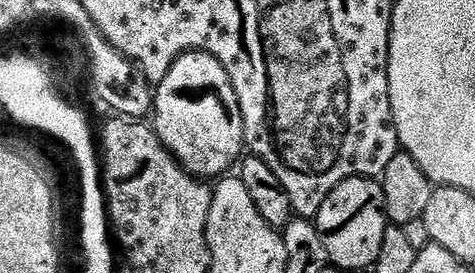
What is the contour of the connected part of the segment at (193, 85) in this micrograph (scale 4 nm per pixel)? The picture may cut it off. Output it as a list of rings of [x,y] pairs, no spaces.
[[[189,51],[185,55],[180,55],[175,61],[175,65],[171,67],[171,73],[167,73],[167,77],[155,87],[155,98],[153,100],[153,111],[157,115],[157,123],[155,122],[155,130],[157,136],[173,156],[177,158],[177,162],[181,164],[185,170],[198,177],[210,177],[209,175],[217,175],[221,177],[226,174],[225,171],[229,166],[236,164],[242,158],[243,152],[246,150],[245,145],[245,122],[243,121],[243,113],[239,109],[239,97],[235,97],[235,89],[231,85],[231,77],[227,73],[227,69],[223,69],[223,65],[211,53],[206,51]]]

